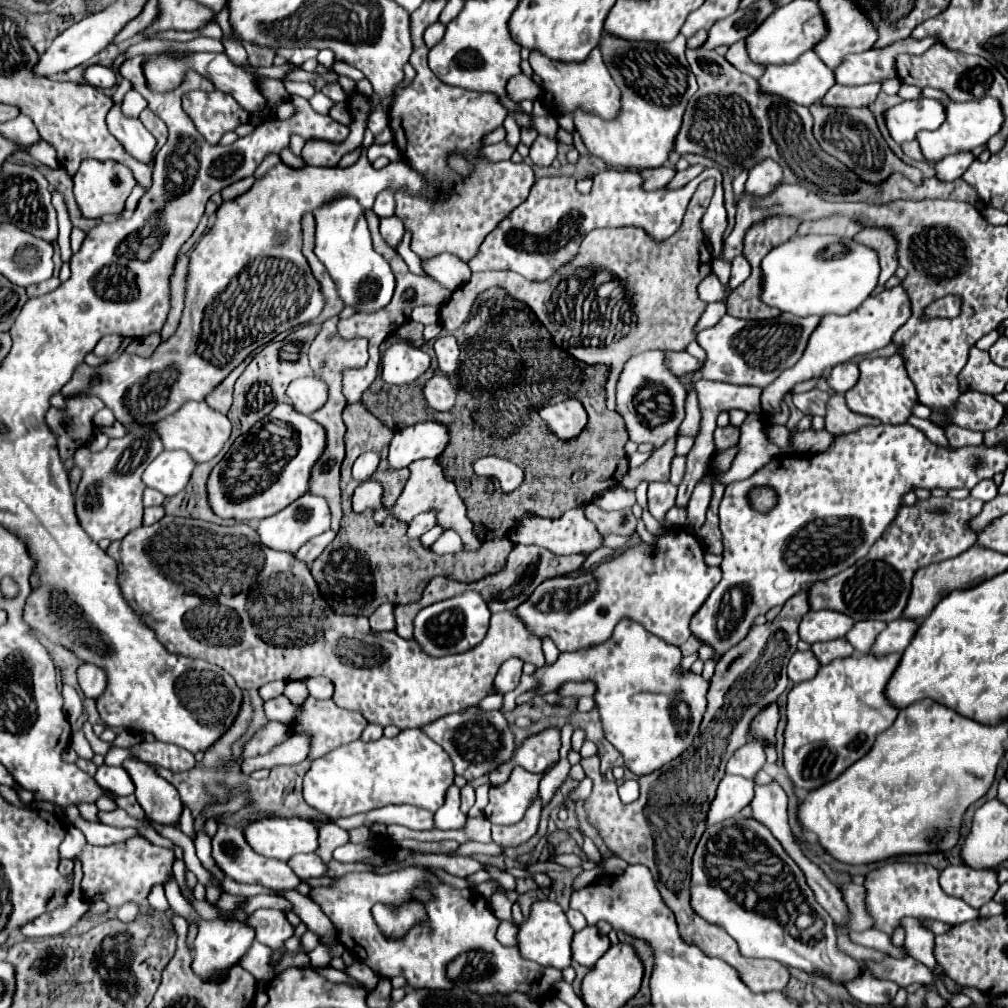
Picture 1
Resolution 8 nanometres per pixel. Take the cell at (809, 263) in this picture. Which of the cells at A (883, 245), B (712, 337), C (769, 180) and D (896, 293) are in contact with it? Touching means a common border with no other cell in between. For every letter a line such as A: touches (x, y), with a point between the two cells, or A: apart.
A: touches (877, 254)
B: touches (801, 315)
C: apart
D: touches (848, 313)

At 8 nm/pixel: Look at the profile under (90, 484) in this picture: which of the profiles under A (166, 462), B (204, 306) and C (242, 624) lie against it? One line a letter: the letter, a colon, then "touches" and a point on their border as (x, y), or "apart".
A: touches (149, 463)
B: touches (141, 422)
C: touches (126, 534)

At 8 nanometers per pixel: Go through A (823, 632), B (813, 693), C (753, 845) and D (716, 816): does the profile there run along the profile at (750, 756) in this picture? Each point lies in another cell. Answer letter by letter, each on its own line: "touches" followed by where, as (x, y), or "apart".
A: apart
B: apart
C: apart
D: touches (739, 775)

